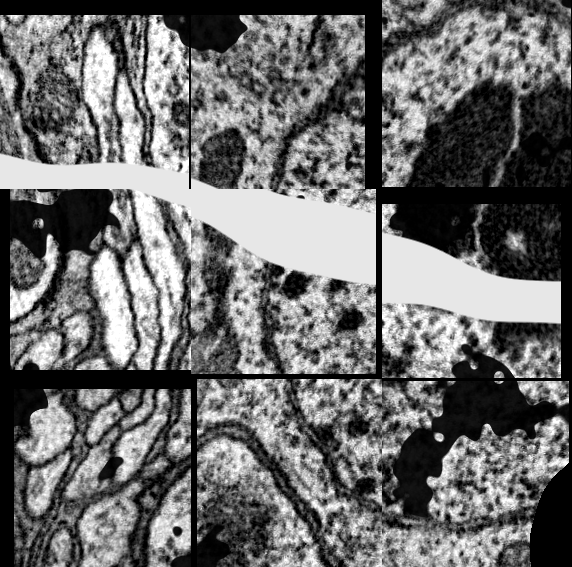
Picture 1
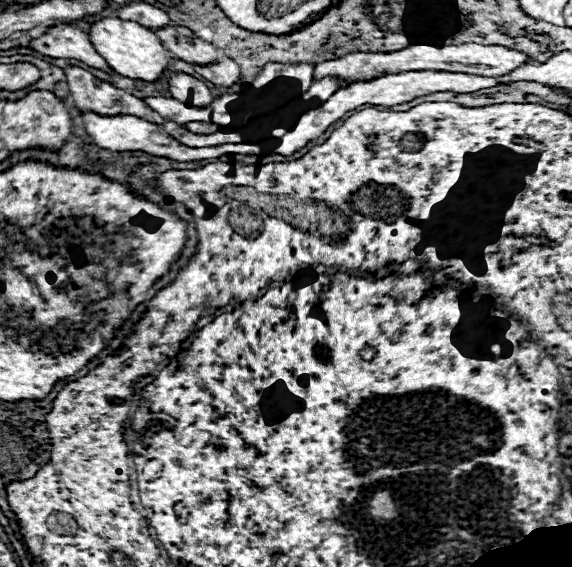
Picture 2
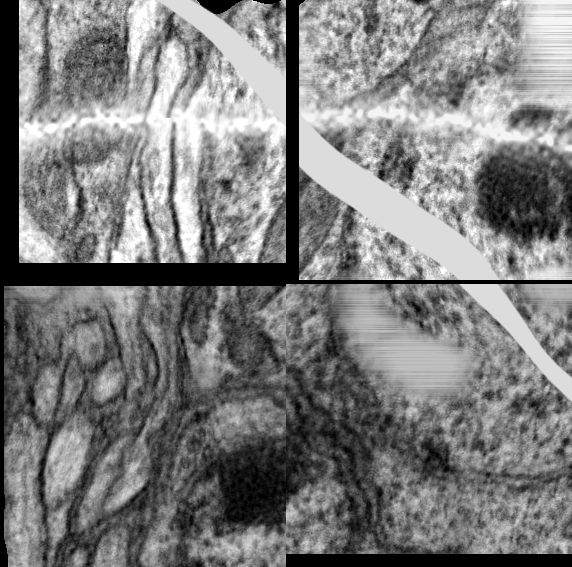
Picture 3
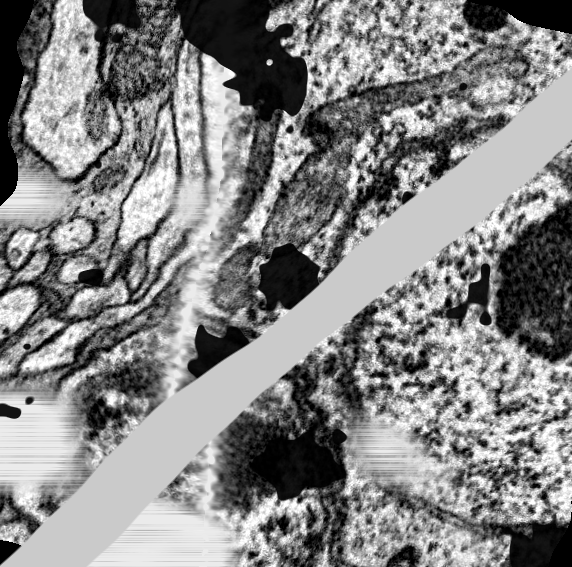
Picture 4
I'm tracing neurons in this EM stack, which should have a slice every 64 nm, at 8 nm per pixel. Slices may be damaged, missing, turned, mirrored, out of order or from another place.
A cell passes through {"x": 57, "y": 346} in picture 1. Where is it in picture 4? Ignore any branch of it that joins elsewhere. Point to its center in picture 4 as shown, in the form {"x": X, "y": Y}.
{"x": 37, "y": 265}

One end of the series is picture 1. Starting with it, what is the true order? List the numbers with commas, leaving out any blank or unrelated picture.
1, 2, 3, 4

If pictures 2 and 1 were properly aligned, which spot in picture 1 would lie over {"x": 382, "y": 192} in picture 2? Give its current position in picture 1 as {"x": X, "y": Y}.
{"x": 219, "y": 151}

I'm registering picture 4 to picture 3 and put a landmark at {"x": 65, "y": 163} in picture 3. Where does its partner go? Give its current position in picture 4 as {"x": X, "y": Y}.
{"x": 111, "y": 93}

